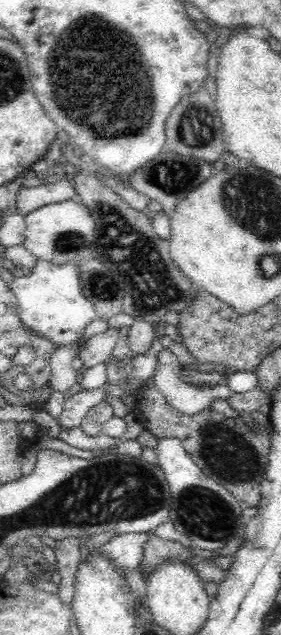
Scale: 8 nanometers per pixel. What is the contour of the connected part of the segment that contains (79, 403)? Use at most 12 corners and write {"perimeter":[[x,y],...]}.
{"perimeter":[[108,382],[67,398],[58,418],[62,431],[80,428],[83,418],[104,401],[123,390]]}

